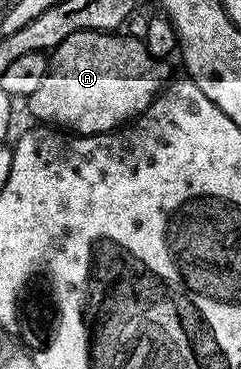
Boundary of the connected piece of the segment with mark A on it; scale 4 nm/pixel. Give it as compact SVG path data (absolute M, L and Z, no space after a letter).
M79 30L62 44L50 51L48 71L42 84L26 99L26 106L36 117L35 121L53 128L63 128L77 136L81 134L106 134L119 130L121 126L137 119L143 114L160 91L168 85L169 63L162 58L155 58L146 48L142 39L134 39L125 32L106 30Z

